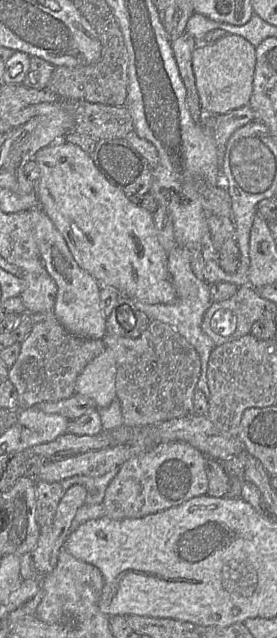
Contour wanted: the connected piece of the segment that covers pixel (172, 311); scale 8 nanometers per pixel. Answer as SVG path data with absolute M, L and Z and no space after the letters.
M175 245L168 253L168 272L171 282L176 291L176 301L171 304L145 304L135 302L136 308L143 311L150 320L158 320L170 325L181 334L197 351L201 360L201 375L197 383L207 399L210 397L210 390L207 382L207 369L209 359L213 349L216 347L209 336L202 331L202 321L205 313L213 303L210 286L218 282L230 282L235 285L254 288L249 280L249 266L247 258L243 258L243 263L239 262L238 268L234 273L224 271L219 263L211 257L205 262L204 279L199 279L190 266L191 251L188 248Z

